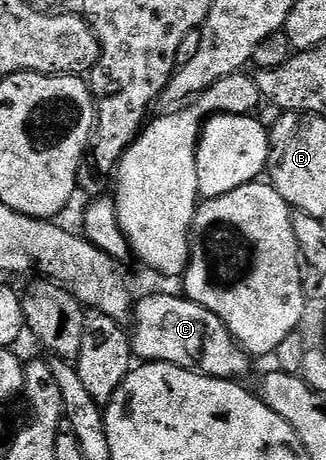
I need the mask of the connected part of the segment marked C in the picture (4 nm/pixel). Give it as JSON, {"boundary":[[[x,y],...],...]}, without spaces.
{"boundary":[[[180,293],[148,295],[141,303],[139,300],[134,307],[130,338],[132,353],[137,360],[145,363],[169,363],[187,371],[197,370],[215,379],[240,381],[253,363],[248,352],[240,346],[240,342],[217,315]]]}

